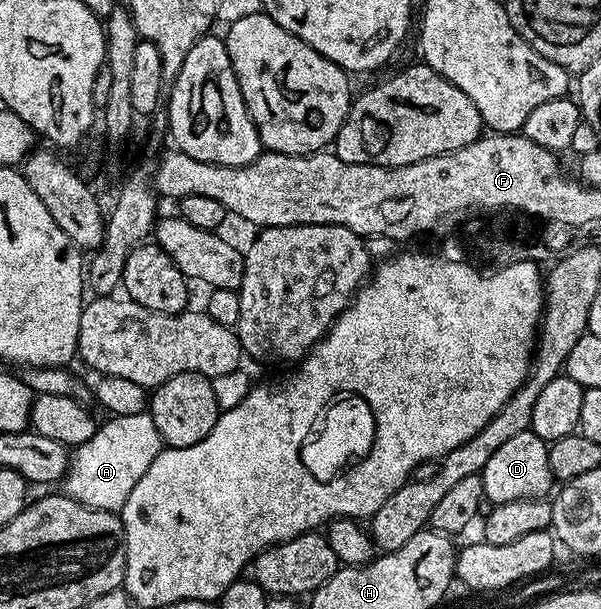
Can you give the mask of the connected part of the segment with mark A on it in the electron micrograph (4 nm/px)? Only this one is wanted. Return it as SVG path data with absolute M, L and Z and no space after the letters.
M151 411L112 416L97 427L90 442L75 445L70 456L68 475L62 481L63 491L87 508L119 513L126 498L130 498L130 490L138 486L138 478L150 470L150 462L154 462L161 451L162 441Z

